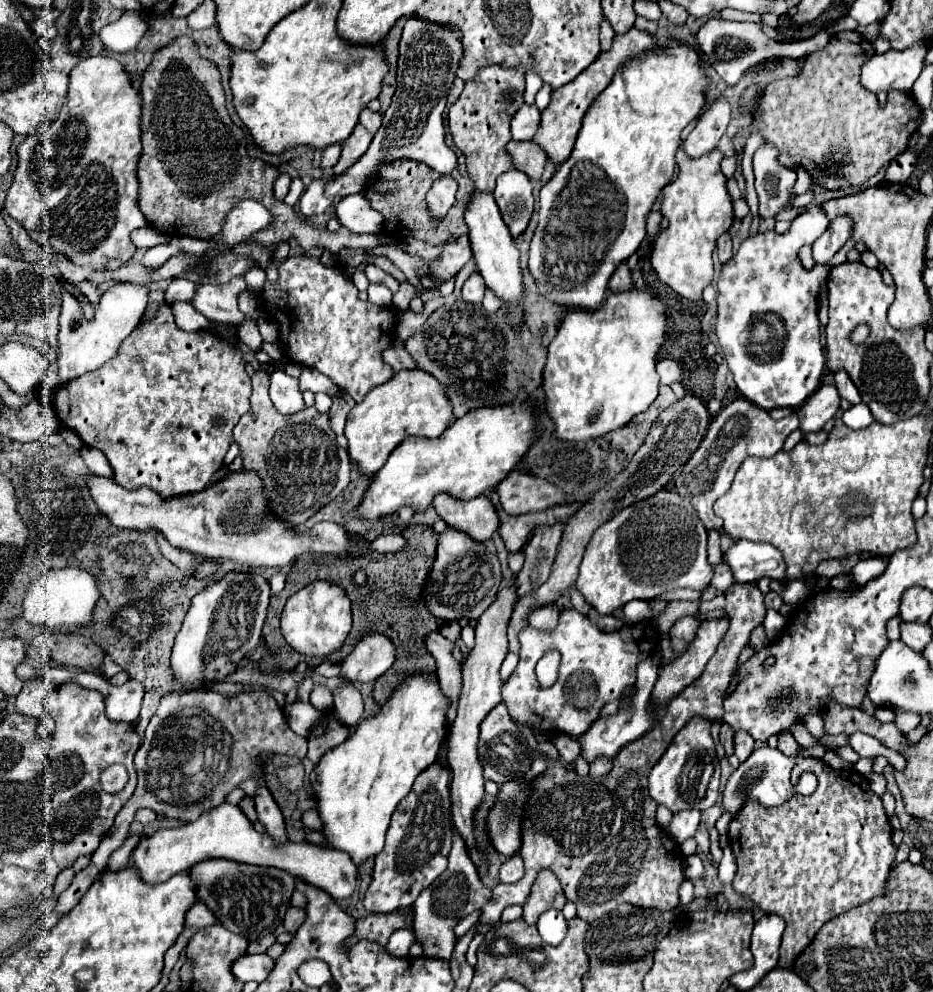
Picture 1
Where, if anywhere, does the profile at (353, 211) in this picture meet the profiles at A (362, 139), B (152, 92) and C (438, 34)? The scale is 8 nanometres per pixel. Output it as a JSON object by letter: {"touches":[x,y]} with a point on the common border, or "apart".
{"A":"apart","B":{"touches":[358,233]},"C":{"touches":[349,195]}}

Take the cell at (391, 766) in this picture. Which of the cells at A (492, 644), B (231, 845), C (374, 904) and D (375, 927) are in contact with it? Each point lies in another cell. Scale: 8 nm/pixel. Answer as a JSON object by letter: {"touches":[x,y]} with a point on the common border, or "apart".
{"A":{"touches":[446,732]},"B":{"touches":[343,851]},"C":{"touches":[398,804]},"D":"apart"}

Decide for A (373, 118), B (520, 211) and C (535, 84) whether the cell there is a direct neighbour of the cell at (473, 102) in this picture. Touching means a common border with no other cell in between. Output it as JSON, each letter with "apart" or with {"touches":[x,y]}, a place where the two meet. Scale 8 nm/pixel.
{"A":"apart","B":{"touches":[498,176]},"C":{"touches":[524,89]}}

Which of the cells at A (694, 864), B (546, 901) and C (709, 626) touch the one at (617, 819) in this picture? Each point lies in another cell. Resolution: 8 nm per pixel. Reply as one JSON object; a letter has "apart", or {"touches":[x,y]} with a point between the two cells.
{"A":{"touches":[683,868]},"B":{"touches":[556,877]},"C":{"touches":[706,662]}}

